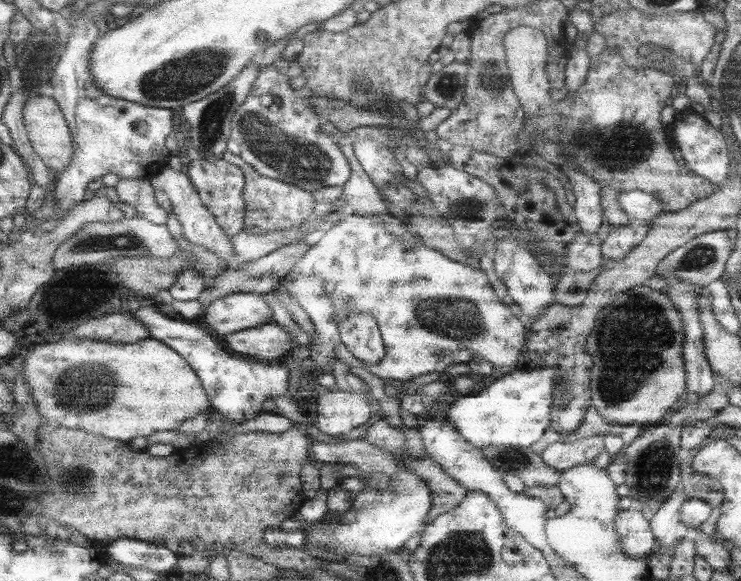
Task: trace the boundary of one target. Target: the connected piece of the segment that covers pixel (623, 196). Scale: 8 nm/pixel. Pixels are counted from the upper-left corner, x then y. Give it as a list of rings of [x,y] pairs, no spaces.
[[[640,190],[619,193],[618,203],[628,219],[632,218],[640,222],[651,222],[656,216],[664,214],[662,204],[652,194]]]

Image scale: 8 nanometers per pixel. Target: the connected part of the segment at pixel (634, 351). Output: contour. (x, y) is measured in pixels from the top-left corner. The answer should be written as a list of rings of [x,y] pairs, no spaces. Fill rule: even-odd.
[[[636,285],[620,293],[596,316],[596,326],[588,334],[586,348],[593,358],[592,380],[590,381],[591,406],[605,422],[622,426],[630,424],[655,426],[660,424],[666,412],[675,409],[678,398],[686,392],[685,364],[683,361],[684,328],[679,310],[664,292]]]

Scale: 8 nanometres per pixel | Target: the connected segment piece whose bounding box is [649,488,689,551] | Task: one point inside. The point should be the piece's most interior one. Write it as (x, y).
(668, 529)

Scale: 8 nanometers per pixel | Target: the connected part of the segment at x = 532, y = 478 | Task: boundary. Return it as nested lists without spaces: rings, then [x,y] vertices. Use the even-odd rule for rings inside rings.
[[[488,445],[481,449],[487,459],[498,468],[502,477],[513,474],[526,487],[554,486],[562,474],[546,465],[541,455],[529,448]]]

